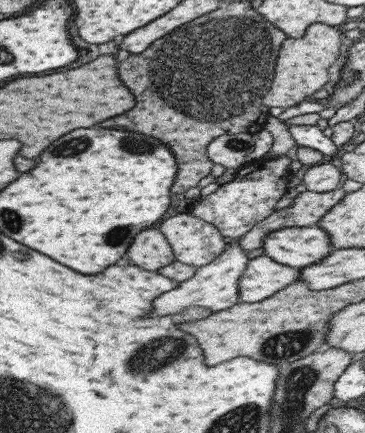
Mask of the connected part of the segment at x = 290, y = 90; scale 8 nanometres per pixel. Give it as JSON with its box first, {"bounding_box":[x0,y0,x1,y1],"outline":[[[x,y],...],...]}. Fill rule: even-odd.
{"bounding_box":[265,24,339,109],"outline":[[[312,24],[301,39],[289,39],[281,45],[281,53],[277,57],[277,71],[273,75],[273,83],[269,93],[265,93],[265,105],[282,107],[283,109],[301,103],[305,97],[313,95],[327,83],[327,69],[339,55],[339,32],[336,28],[325,24]]]}

